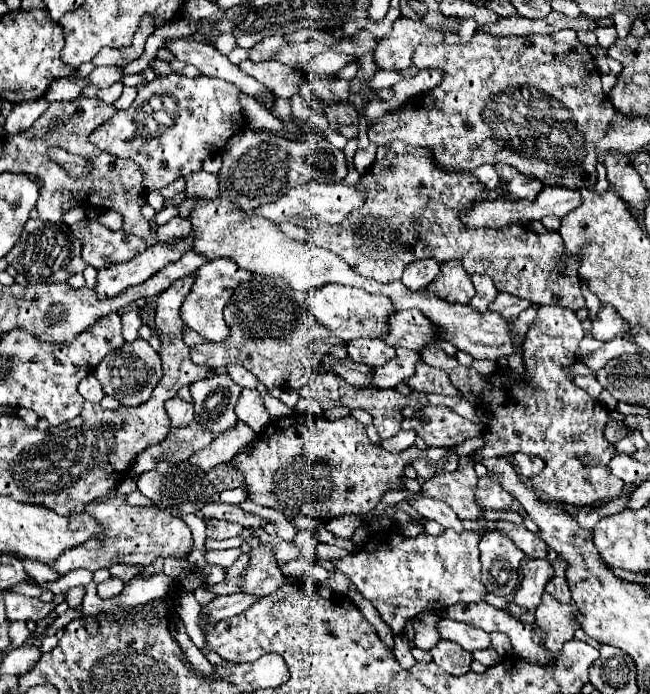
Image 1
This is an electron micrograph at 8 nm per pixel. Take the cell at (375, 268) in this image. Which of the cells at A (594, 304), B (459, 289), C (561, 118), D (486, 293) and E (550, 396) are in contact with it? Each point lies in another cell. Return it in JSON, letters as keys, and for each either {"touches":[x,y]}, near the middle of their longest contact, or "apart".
{"A":{"touches":[582,294]},"B":{"touches":[460,264]},"C":{"touches":[431,155]},"D":{"touches":[490,278]},"E":{"touches":[559,306]}}

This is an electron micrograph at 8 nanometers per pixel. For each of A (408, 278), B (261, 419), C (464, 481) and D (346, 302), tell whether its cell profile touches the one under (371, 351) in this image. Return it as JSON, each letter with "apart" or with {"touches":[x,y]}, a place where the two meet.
{"A":"apart","B":"apart","C":"apart","D":{"touches":[364,337]}}

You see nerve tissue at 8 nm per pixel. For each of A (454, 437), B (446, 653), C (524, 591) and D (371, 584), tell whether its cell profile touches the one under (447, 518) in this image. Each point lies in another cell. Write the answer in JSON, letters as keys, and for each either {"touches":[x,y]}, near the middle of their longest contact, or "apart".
{"A":"apart","B":"apart","C":"apart","D":{"touches":[454,530]}}

